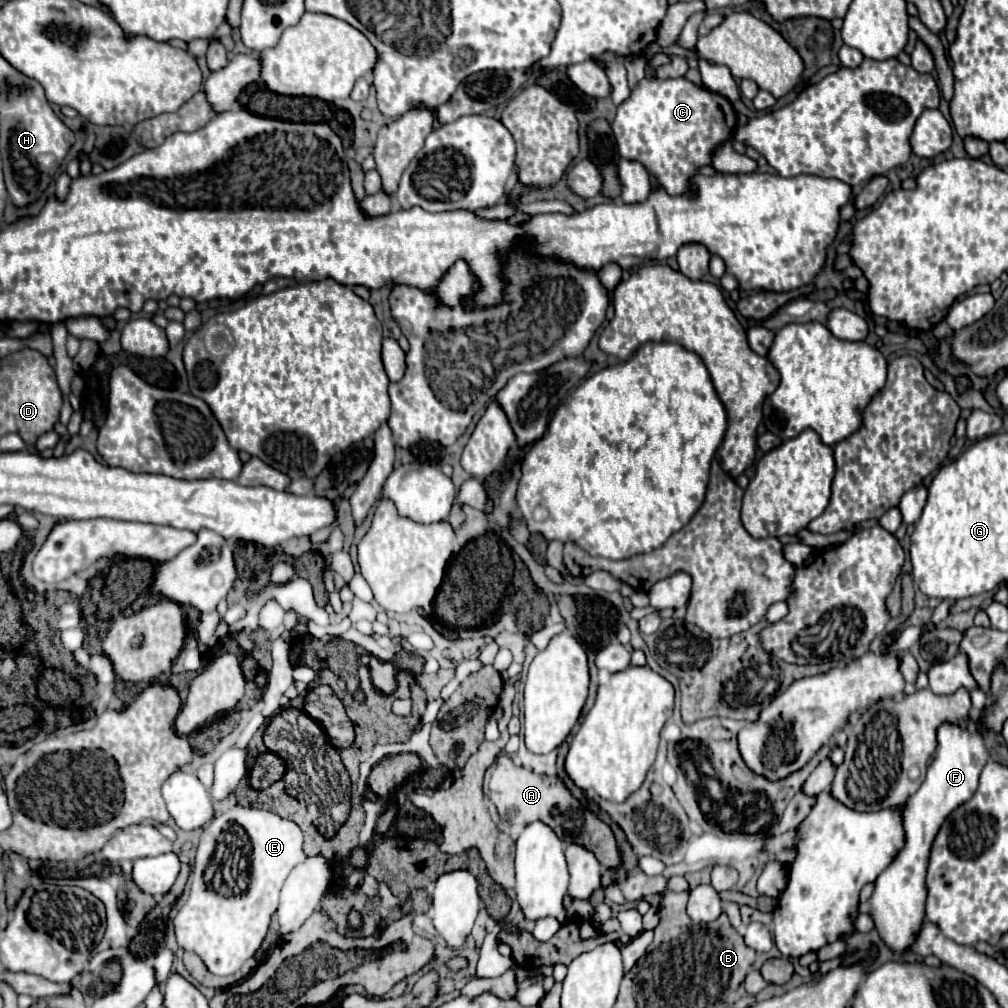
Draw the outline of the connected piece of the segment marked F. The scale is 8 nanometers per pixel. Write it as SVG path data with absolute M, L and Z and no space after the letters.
M945 723L937 731L937 755L927 769L927 777L917 793L913 793L903 807L903 831L905 843L901 851L893 857L893 861L879 873L875 879L875 889L871 899L861 905L861 911L871 915L875 927L883 939L883 943L893 953L909 951L921 931L925 921L925 899L927 899L927 855L931 851L931 843L939 833L939 827L947 819L947 815L963 805L975 793L979 785L979 773L987 763L985 749L985 733L977 723L971 729L961 729L957 725Z

